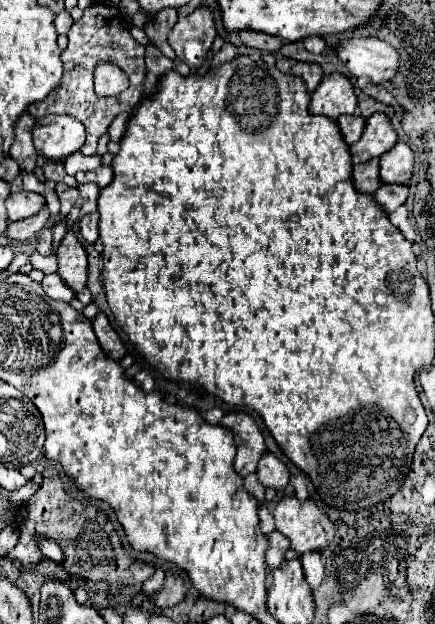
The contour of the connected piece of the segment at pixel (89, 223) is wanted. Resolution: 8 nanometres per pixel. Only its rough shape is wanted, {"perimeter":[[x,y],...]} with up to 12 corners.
{"perimeter":[[97,212],[79,220],[79,232],[87,242],[99,240]]}

